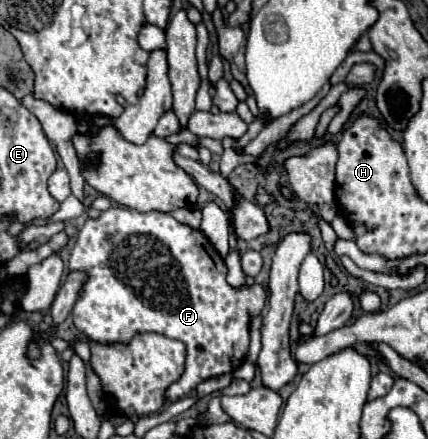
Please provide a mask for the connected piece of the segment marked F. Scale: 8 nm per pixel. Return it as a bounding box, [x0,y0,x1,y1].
[69,208,267,400]

